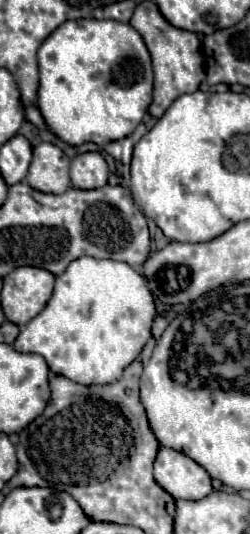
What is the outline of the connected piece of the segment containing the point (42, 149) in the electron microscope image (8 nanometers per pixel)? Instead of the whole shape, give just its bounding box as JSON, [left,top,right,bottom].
[27,143,69,193]

